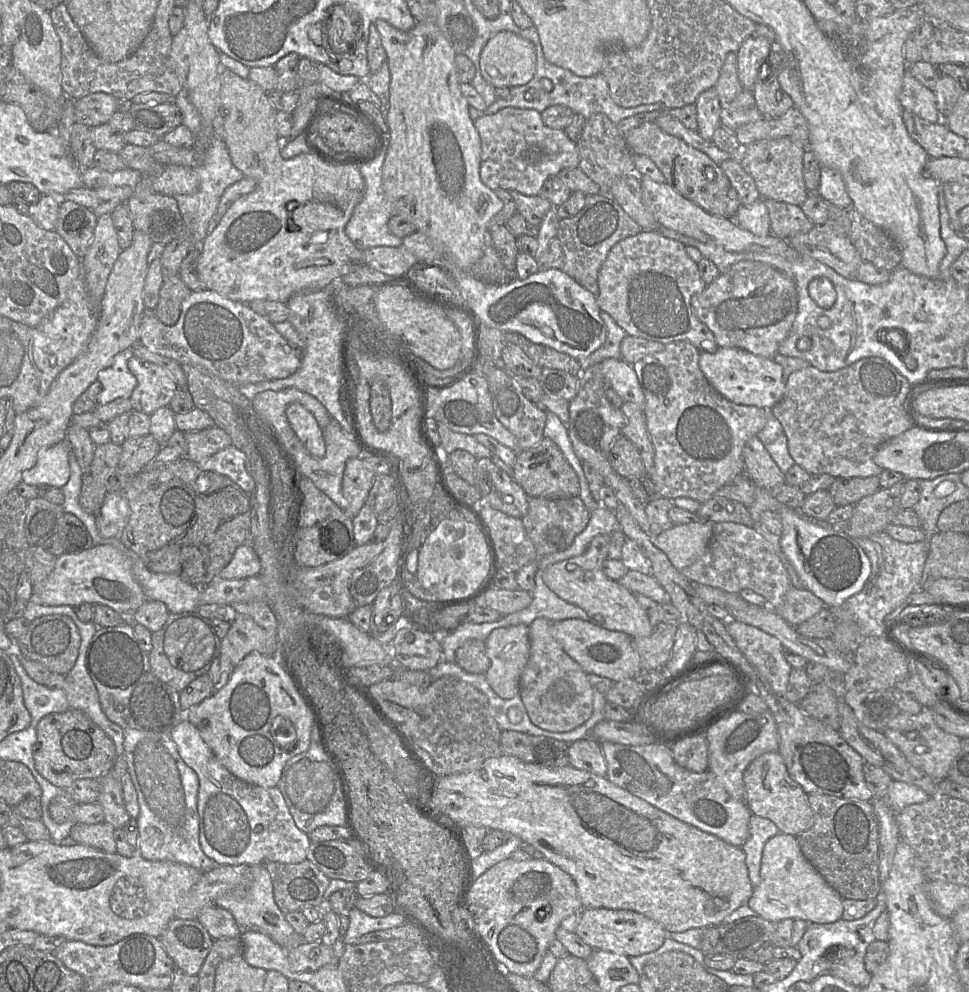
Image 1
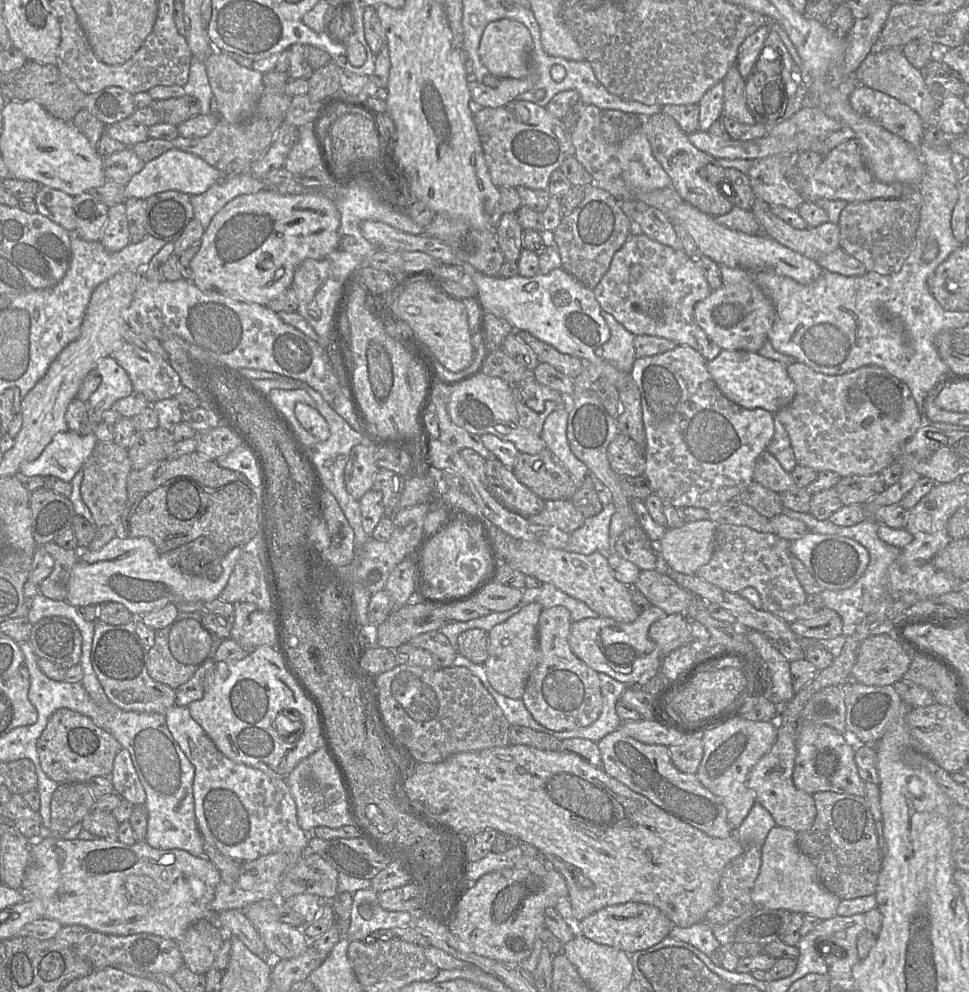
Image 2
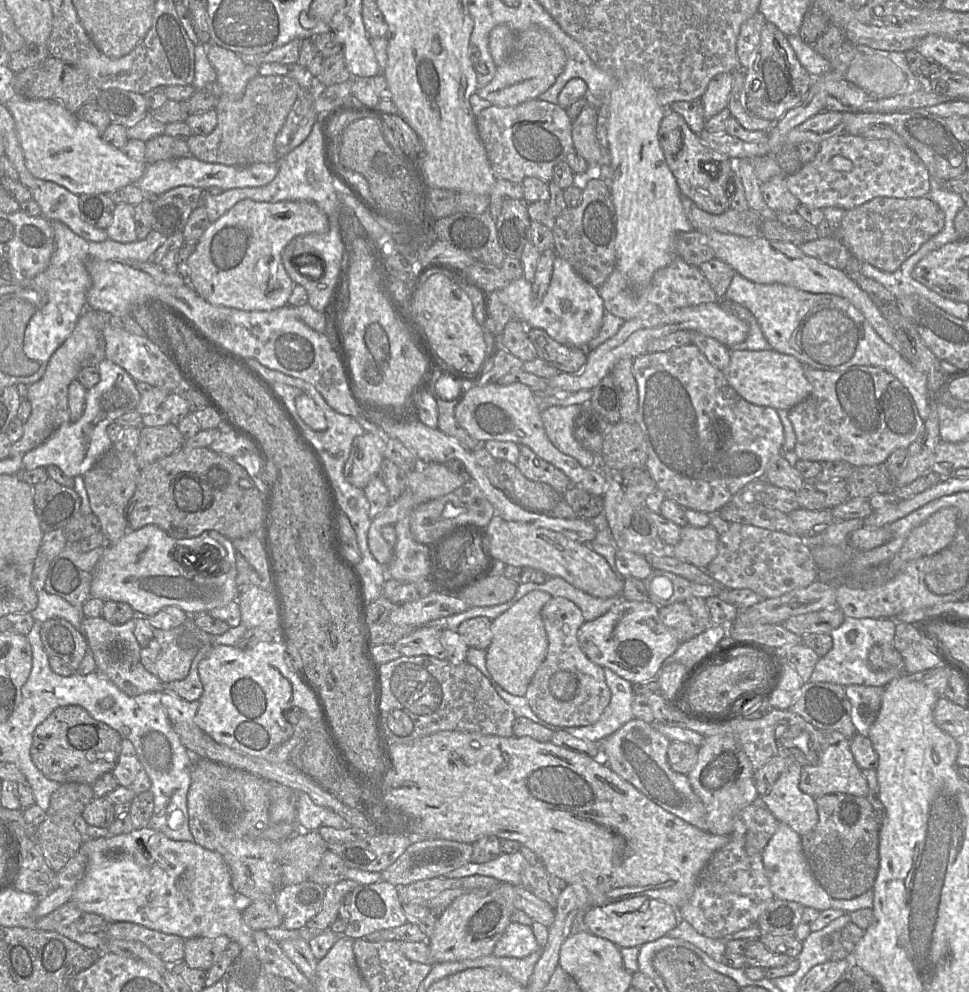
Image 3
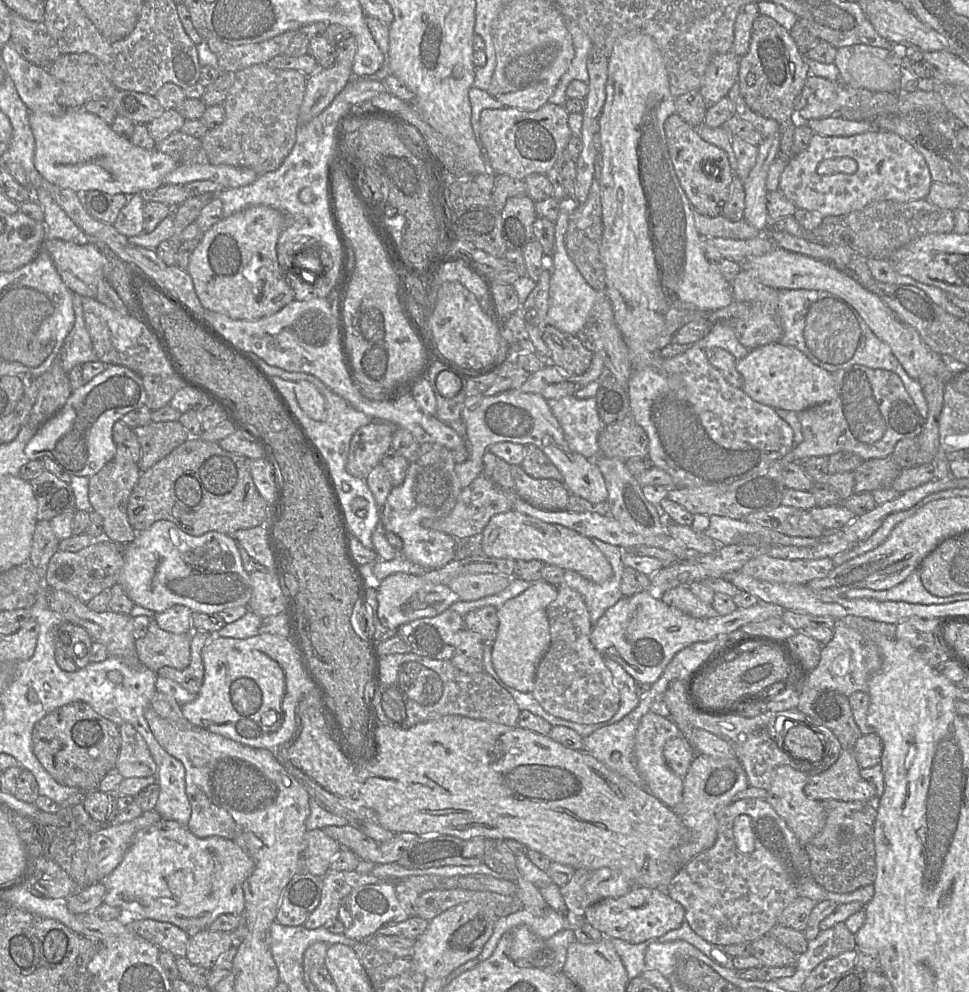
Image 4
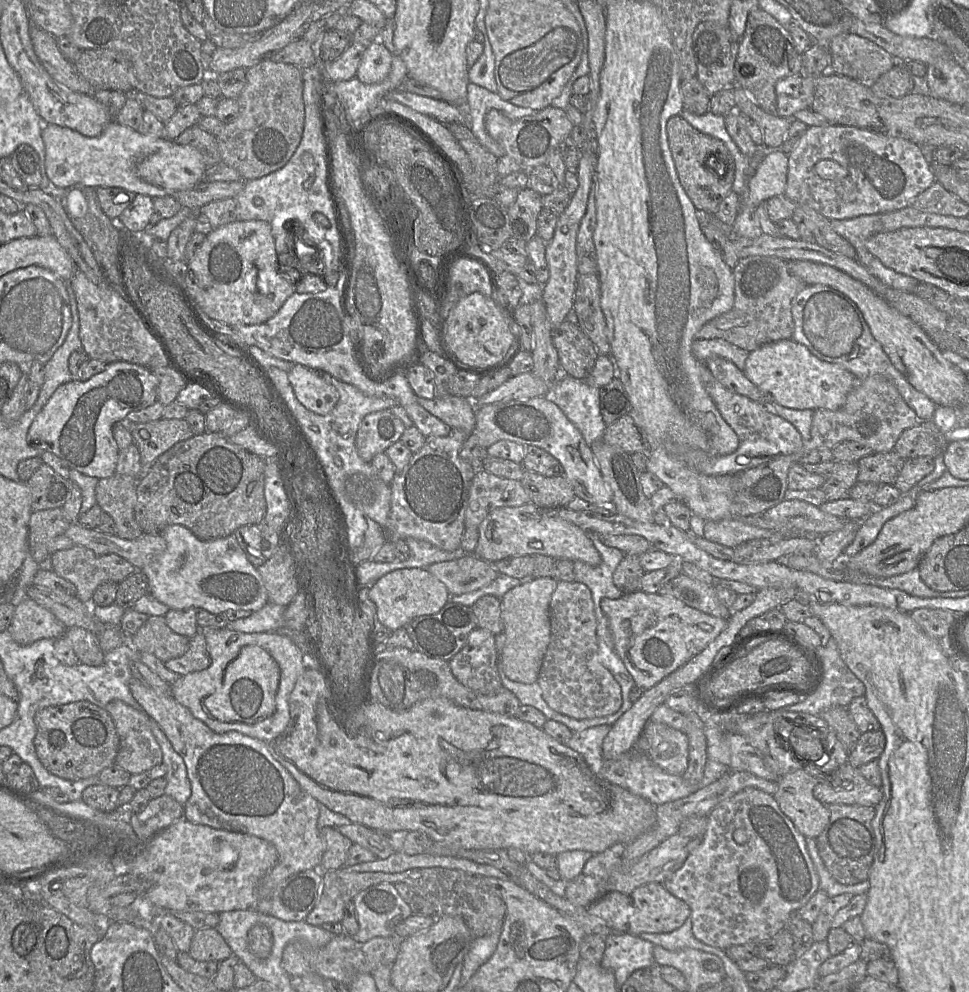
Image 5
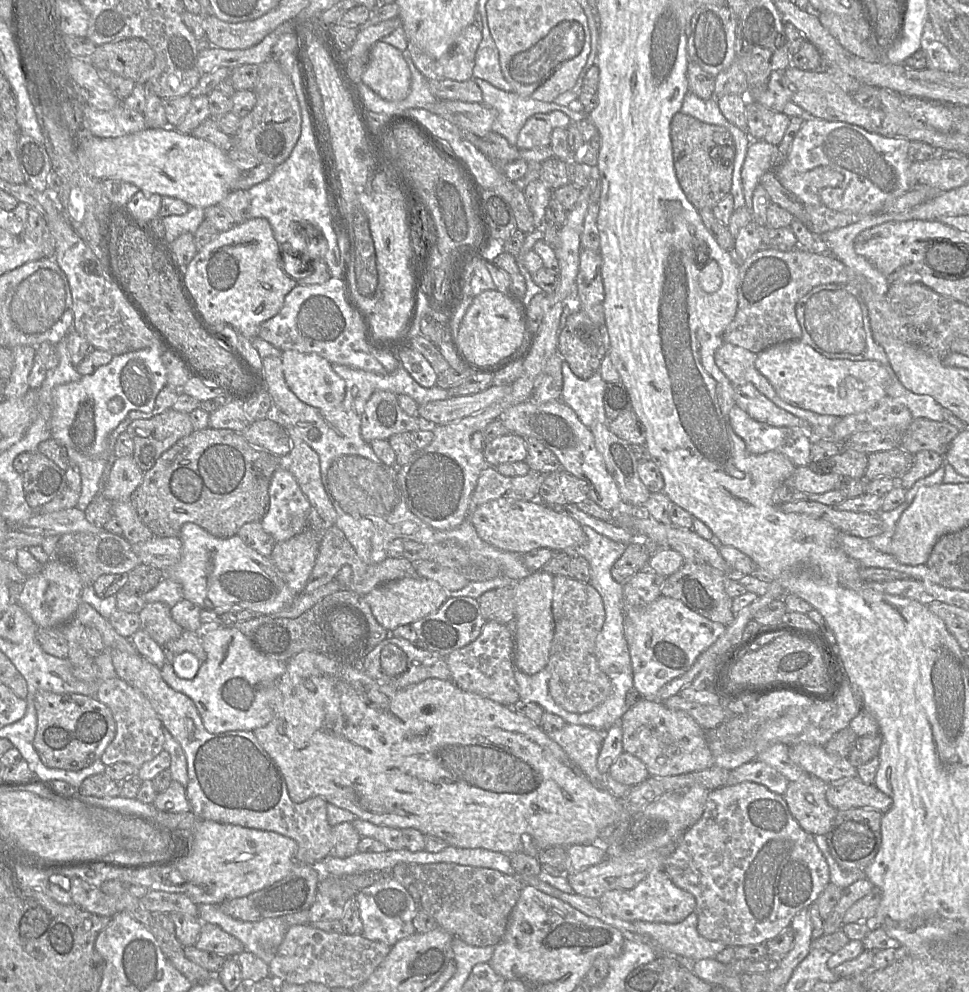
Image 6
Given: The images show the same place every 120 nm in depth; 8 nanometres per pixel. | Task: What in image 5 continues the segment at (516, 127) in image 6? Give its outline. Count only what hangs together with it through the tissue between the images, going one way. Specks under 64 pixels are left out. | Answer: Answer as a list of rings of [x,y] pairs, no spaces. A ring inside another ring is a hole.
[[[474,83],[467,86],[468,125],[480,144],[498,159],[506,155],[501,144],[496,142],[485,128],[485,116],[490,109],[497,109],[511,120],[518,120],[536,111],[516,106],[503,100],[498,93],[491,92]]]

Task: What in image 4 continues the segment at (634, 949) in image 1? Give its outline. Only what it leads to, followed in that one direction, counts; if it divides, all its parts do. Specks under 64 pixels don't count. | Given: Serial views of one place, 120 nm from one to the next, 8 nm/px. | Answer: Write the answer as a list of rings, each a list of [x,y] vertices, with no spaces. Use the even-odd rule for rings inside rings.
[[[633,887],[618,898],[604,899],[589,906],[583,919],[600,931],[605,938],[617,938],[631,944],[652,942],[671,930],[681,927],[685,909],[670,898],[667,892],[646,887]]]

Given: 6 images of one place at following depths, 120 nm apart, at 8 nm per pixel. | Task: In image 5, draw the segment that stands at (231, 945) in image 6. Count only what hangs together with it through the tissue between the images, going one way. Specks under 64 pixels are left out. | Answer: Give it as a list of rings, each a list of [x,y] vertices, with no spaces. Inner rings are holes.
[[[215,928],[196,930],[188,954],[196,961],[221,962],[232,954],[230,946]]]

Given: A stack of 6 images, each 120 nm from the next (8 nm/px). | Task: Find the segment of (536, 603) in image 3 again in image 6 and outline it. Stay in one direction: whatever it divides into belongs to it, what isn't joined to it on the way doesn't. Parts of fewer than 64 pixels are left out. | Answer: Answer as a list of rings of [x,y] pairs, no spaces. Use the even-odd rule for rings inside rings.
[[[539,570],[514,583],[515,635],[514,666],[519,671],[533,675],[544,669],[549,659],[554,636],[554,618],[552,614],[553,575]]]

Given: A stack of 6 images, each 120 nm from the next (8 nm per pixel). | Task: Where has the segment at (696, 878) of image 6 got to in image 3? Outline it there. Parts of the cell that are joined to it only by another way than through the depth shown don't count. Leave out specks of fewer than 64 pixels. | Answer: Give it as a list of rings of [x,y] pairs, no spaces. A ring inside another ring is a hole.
[[[754,804],[743,808],[733,819],[729,842],[712,855],[698,876],[691,898],[677,910],[680,920],[690,923],[699,934],[722,940],[733,933],[755,925],[760,915],[775,900],[765,873],[762,853],[779,825],[780,821],[774,817],[768,808],[757,807]],[[747,831],[754,832],[758,839],[758,853],[753,855],[749,855],[745,849]]]

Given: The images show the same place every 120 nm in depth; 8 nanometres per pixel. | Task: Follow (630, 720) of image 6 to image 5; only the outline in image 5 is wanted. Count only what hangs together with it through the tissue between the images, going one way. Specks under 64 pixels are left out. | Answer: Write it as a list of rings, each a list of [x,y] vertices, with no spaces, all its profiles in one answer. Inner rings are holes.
[[[649,720],[634,748],[667,774],[682,776],[688,767],[688,745],[686,733]]]

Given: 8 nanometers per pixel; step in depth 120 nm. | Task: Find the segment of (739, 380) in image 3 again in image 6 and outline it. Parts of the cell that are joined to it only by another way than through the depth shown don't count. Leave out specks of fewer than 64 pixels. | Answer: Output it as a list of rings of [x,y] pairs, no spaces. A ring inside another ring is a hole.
[[[801,340],[778,343],[761,351],[755,367],[785,402],[822,415],[861,413],[887,395],[889,372],[878,361],[829,359]]]

